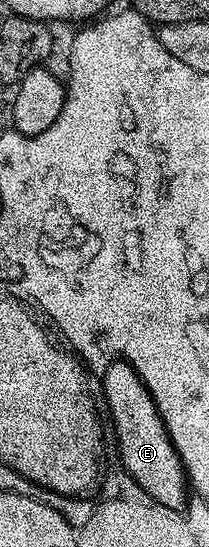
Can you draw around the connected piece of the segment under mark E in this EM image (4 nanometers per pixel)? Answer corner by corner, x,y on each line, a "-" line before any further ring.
111,357
97,373
89,373
89,391
103,393
103,405
111,417
111,427
118,428
117,445
121,462
128,474
133,476
143,493
169,510
180,512
189,496
188,476
175,451
169,433
157,414
155,403
139,375
129,368
121,357

